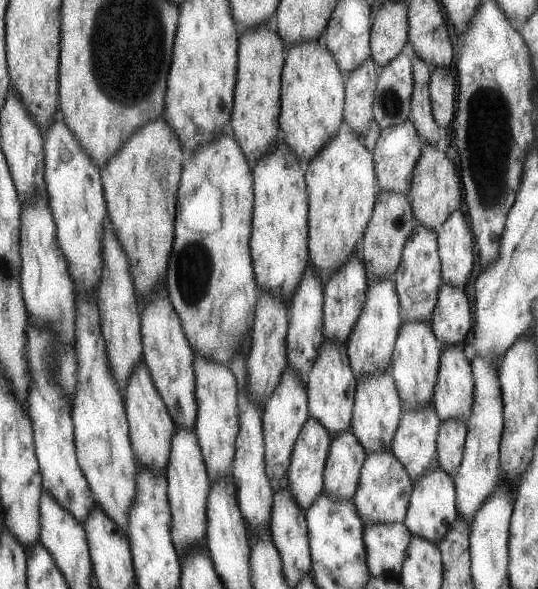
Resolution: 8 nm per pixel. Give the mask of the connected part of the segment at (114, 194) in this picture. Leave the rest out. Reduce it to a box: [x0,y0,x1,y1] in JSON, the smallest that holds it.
[100,116,185,307]

